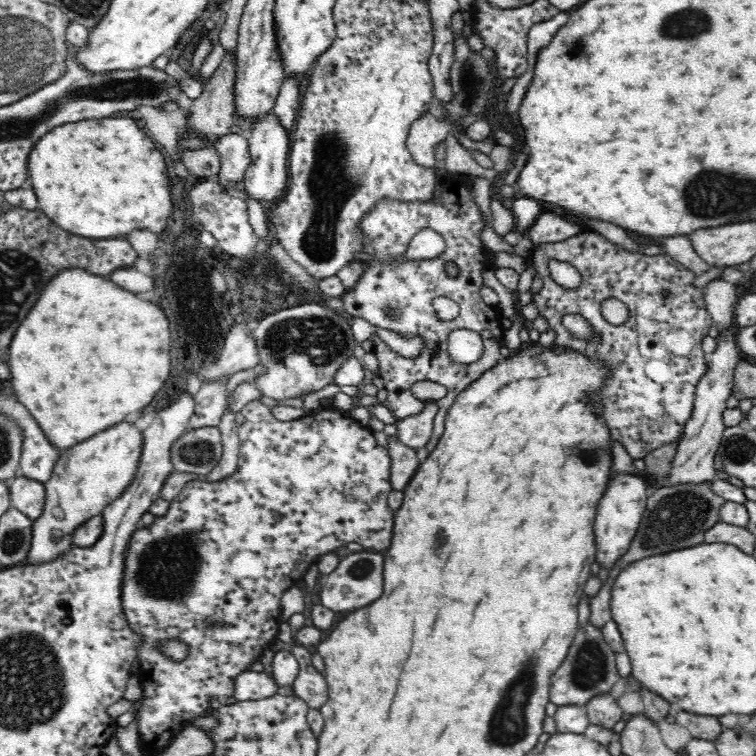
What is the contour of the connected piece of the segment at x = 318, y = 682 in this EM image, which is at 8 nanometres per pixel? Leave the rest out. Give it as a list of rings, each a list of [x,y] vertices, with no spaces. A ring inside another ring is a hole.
[[[280,639],[271,647],[273,652],[290,650],[298,659],[299,673],[293,682],[294,696],[302,699],[312,710],[320,710],[328,701],[329,693],[326,679],[312,665],[311,654],[300,644],[289,644]]]

